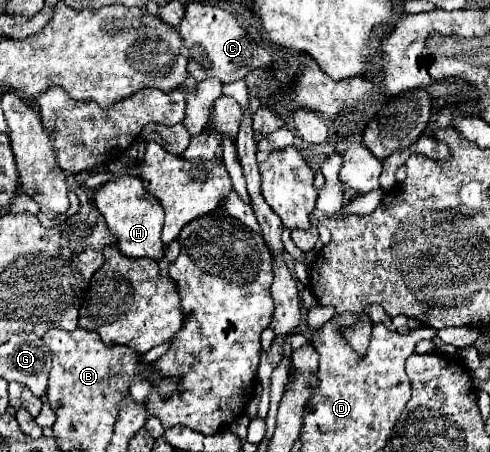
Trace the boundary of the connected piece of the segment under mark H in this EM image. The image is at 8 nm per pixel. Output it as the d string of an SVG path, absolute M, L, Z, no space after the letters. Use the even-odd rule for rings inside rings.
M132 174L114 176L110 182L102 184L94 194L94 204L100 214L106 218L110 232L118 238L118 250L124 250L130 258L164 258L164 244L160 240L162 224L164 224L164 210L148 190L144 190L142 178Z

